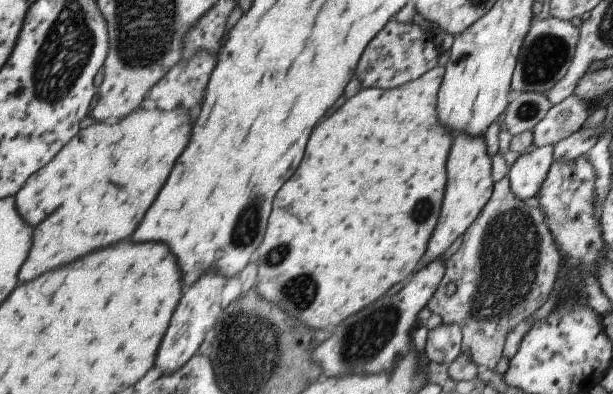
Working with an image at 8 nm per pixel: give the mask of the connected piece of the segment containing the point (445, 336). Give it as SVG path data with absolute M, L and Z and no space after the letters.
M441 324L428 331L425 352L430 363L450 364L462 350L460 324Z

